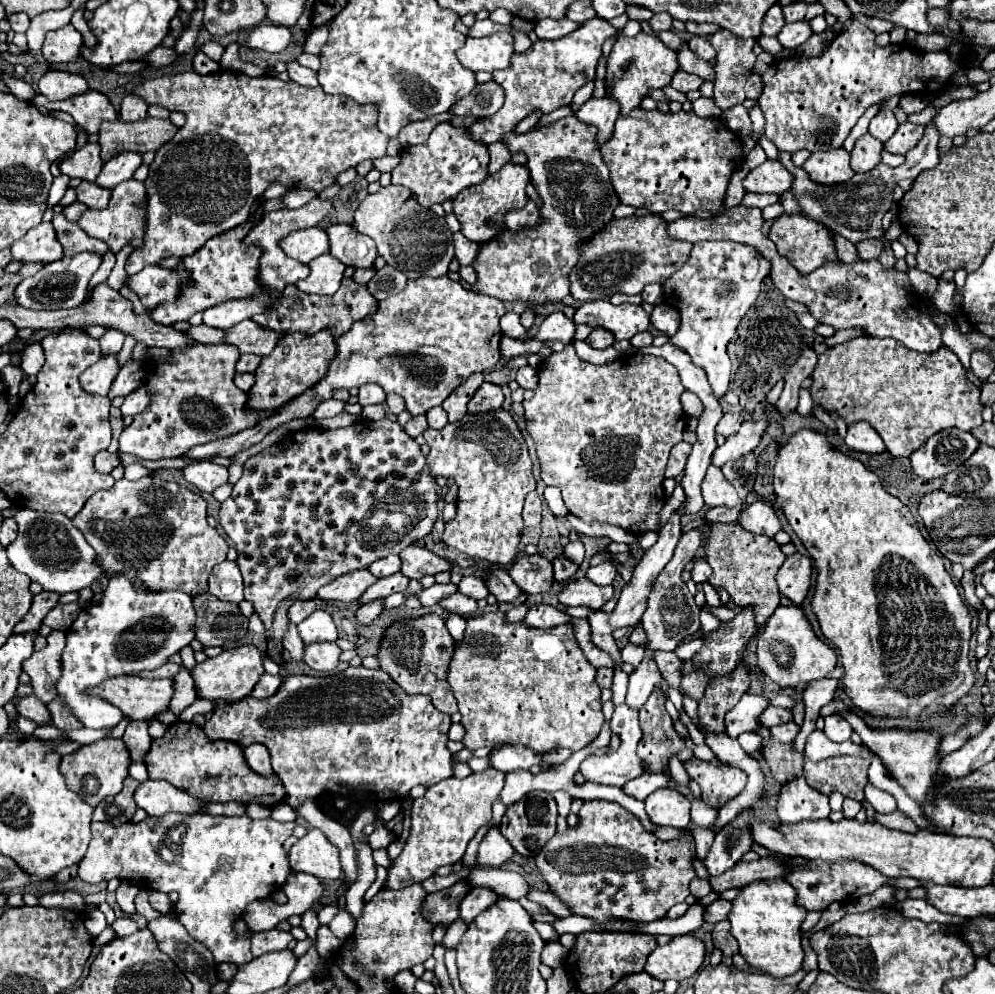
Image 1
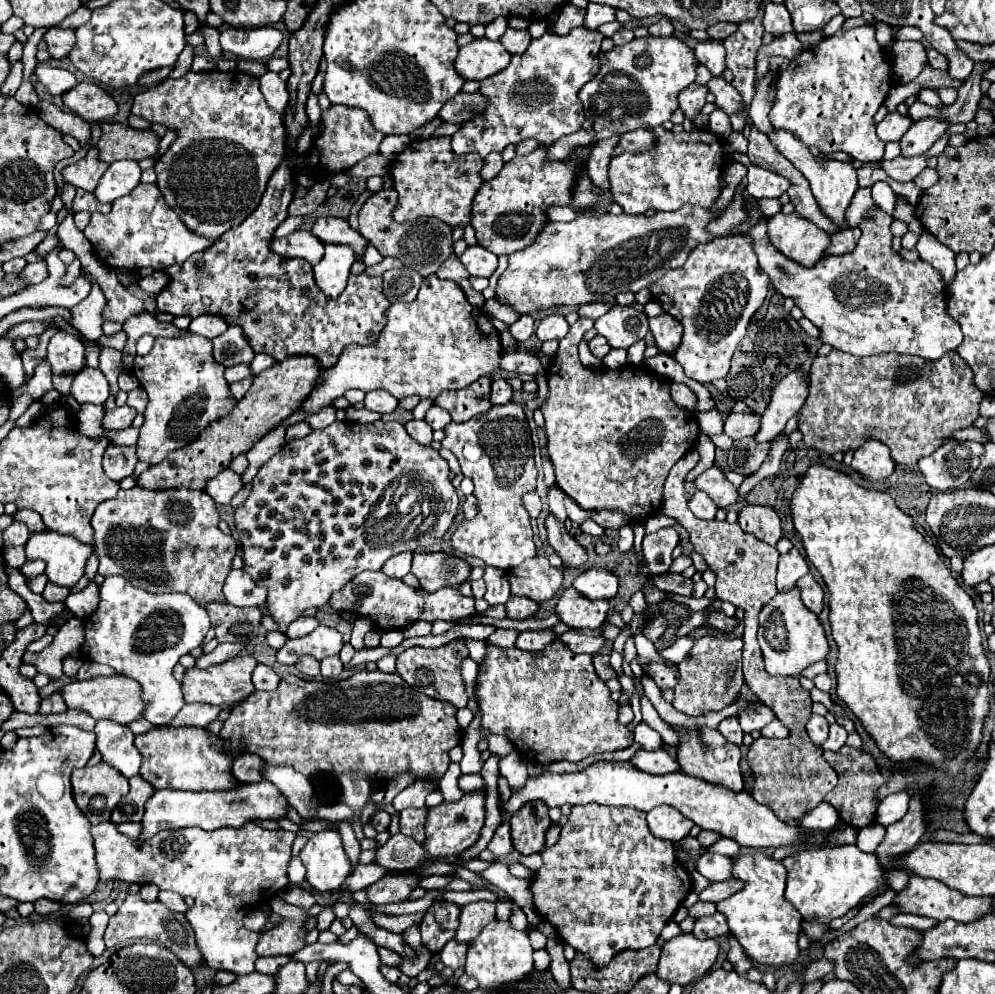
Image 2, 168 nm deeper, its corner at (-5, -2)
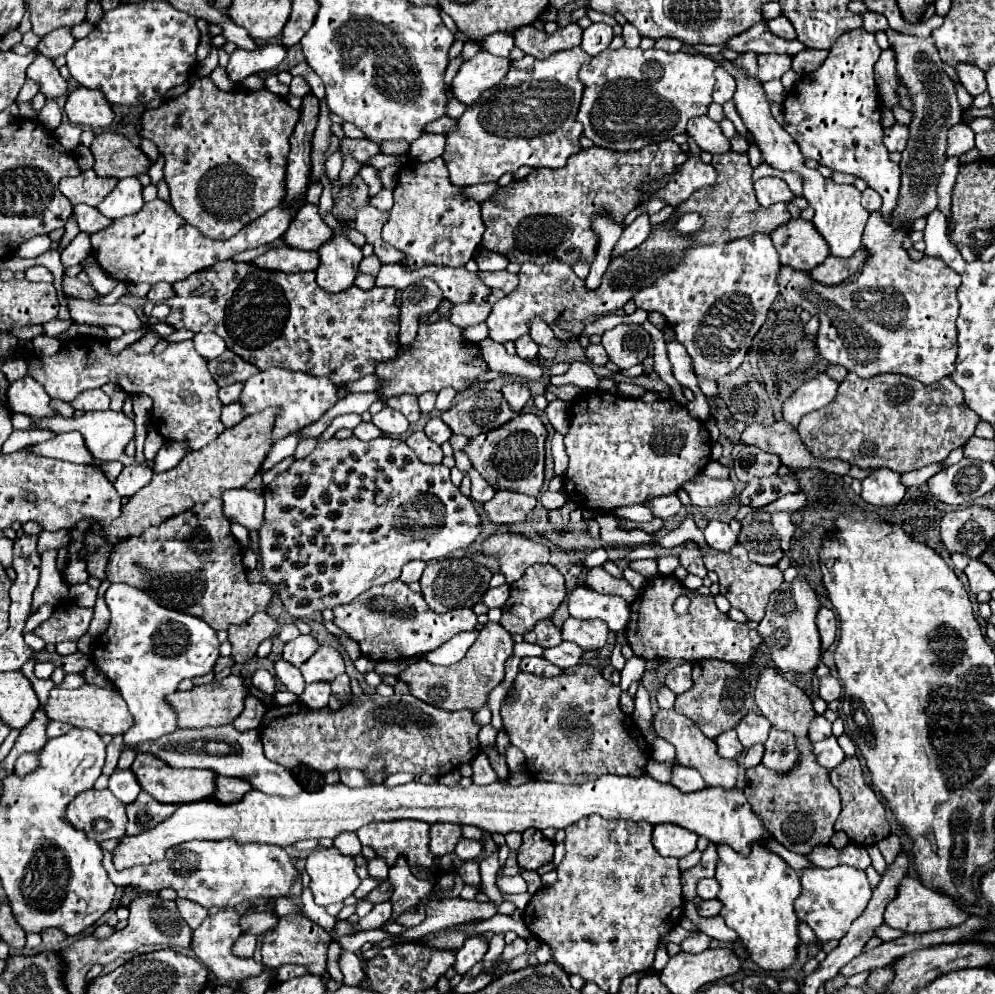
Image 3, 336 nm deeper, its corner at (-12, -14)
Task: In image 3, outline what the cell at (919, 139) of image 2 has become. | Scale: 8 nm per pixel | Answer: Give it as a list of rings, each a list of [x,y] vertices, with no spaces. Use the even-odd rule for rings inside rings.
[[[959,122],[953,128],[949,128],[947,140],[949,140],[947,156],[961,156],[975,146],[975,132],[965,122]]]

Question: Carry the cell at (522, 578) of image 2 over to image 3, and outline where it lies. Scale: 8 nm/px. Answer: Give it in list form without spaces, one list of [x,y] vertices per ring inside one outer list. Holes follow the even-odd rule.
[[[535,564],[525,572],[525,576],[521,576],[517,582],[511,584],[511,594],[501,608],[503,614],[499,624],[511,634],[527,634],[537,622],[549,618],[557,610],[557,606],[565,600],[565,596],[567,596],[565,580],[559,574],[559,570],[551,564]]]

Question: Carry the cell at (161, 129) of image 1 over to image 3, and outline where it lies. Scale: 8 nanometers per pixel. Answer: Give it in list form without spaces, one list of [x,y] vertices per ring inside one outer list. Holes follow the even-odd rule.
[[[101,132],[95,136],[93,144],[89,146],[93,152],[95,164],[93,170],[97,176],[113,176],[113,178],[127,178],[147,172],[149,158],[119,132]]]

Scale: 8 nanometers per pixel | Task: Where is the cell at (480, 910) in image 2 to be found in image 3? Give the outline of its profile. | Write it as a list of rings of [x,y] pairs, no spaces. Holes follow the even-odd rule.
[[[471,936],[465,942],[465,946],[461,950],[457,950],[457,954],[455,954],[457,960],[455,960],[453,968],[457,970],[457,974],[465,976],[477,962],[483,960],[485,952],[487,952],[487,942],[481,936]]]

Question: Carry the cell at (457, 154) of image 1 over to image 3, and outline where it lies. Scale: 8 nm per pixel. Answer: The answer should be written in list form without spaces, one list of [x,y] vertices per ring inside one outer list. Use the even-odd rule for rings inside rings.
[[[441,158],[425,164],[409,160],[401,166],[399,182],[393,190],[395,204],[383,226],[383,240],[403,252],[401,266],[411,270],[423,268],[425,264],[465,266],[475,256],[485,226],[479,204],[461,198],[459,192],[461,188],[449,184],[449,174]]]

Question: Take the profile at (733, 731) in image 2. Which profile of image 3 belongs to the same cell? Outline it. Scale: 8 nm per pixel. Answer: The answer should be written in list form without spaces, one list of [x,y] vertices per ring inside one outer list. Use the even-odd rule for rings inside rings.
[[[727,730],[727,732],[719,734],[715,738],[715,744],[717,744],[717,754],[721,758],[737,758],[743,752],[743,746],[737,740],[737,732],[735,730]]]

